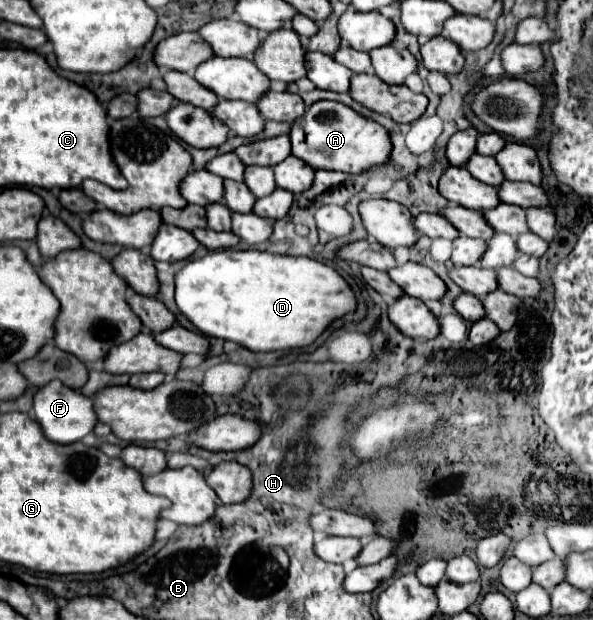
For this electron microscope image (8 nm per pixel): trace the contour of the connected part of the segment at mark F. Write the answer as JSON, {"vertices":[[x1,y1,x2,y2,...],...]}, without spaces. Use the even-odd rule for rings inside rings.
{"vertices":[[53,380,51,384,47,384,43,390,39,390,35,394,33,414,35,414,35,420,41,424,45,436,51,442,57,442,57,444,79,442,87,434,91,434,93,428,97,426,95,410,91,408,91,398,87,398,81,392,75,392,75,390,67,388,65,384,59,384,59,380]]}

